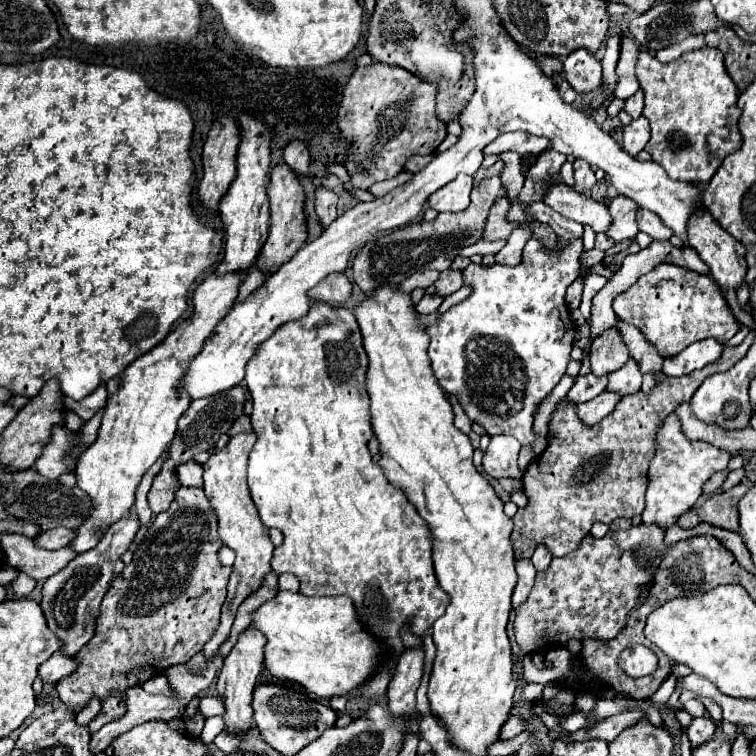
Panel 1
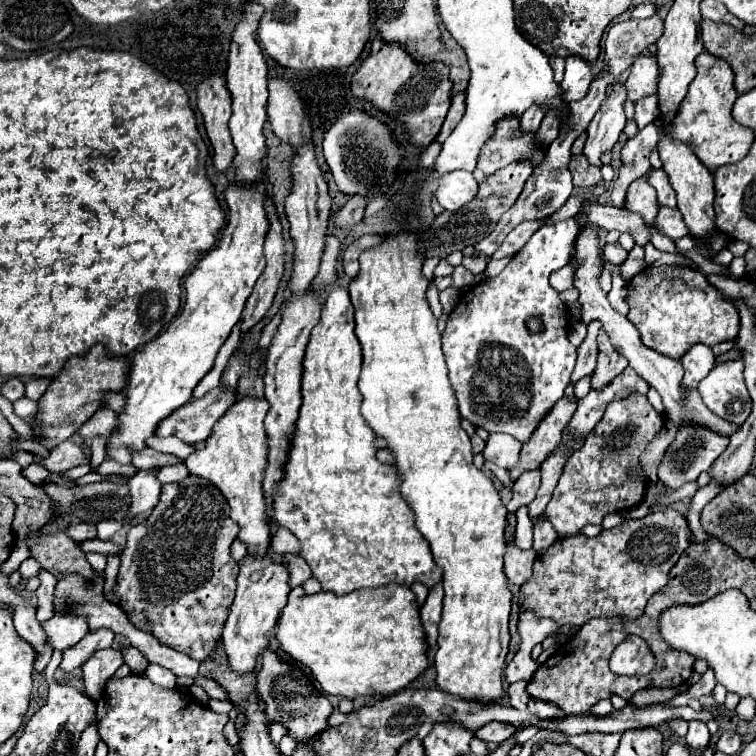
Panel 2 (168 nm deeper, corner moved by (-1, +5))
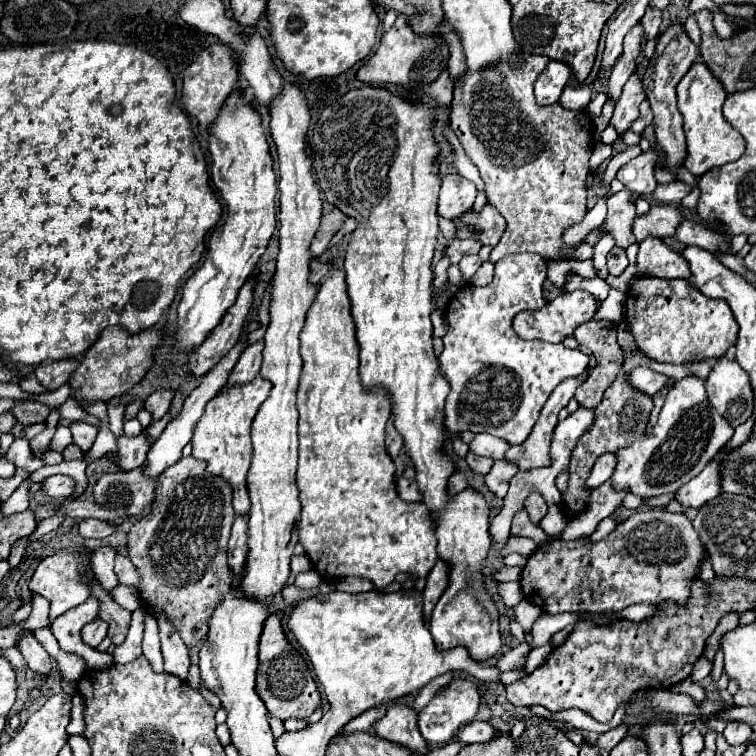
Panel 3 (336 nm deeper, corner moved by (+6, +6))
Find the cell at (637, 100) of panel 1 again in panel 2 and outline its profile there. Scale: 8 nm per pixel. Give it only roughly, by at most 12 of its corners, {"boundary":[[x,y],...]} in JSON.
{"boundary":[[656,95],[636,103],[636,125],[644,129],[658,119]]}

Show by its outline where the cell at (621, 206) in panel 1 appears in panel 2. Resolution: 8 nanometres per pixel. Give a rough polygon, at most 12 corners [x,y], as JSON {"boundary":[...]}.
{"boundary":[[648,175],[630,185],[626,209],[654,223],[658,213],[656,189]]}

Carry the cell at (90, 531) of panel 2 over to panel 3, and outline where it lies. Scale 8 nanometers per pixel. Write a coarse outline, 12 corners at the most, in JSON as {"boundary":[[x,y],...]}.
{"boundary":[[81,520],[83,538],[105,538],[115,526],[101,520]]}

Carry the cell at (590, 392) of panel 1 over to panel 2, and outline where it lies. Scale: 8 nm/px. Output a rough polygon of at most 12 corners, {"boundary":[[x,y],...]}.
{"boundary":[[562,397],[524,443],[510,479],[538,469],[560,443],[578,399]]}

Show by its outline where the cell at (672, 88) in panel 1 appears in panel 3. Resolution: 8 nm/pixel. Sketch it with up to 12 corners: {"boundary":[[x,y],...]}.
{"boundary":[[695,62],[677,88],[685,168],[735,162],[743,136],[721,114],[721,80]]}

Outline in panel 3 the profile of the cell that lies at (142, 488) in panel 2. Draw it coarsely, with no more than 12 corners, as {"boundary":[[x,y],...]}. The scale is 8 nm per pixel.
{"boundary":[[237,344],[187,396],[147,456],[143,474],[159,478],[181,458],[205,404],[237,362]]}

